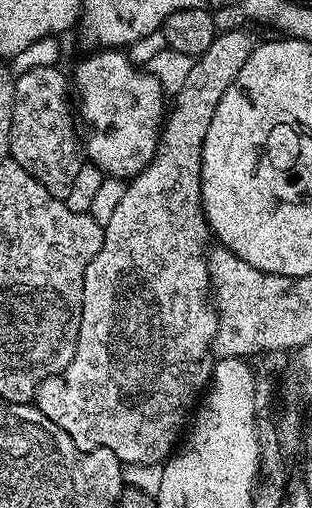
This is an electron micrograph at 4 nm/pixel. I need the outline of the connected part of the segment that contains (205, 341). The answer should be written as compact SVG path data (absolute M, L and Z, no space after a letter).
M230 29L227 33L225 30L219 32L217 39L212 43L212 47L208 47L208 51L204 51L193 62L188 79L184 82L184 87L181 87L178 93L173 94L172 108L165 118L154 158L150 160L148 167L144 167L144 171L140 171L134 177L129 178L124 195L120 199L120 204L116 206L116 211L112 211L112 219L104 222L100 251L96 251L92 263L88 263L88 267L84 271L82 314L78 324L78 342L76 343L76 351L72 355L72 363L68 363L68 367L61 375L44 379L36 392L36 404L39 411L48 415L48 419L52 419L52 423L56 423L56 427L63 429L72 439L72 443L76 443L76 447L87 451L111 449L118 456L119 461L127 466L154 464L157 466L159 463L165 462L170 454L175 452L180 441L180 434L195 412L196 398L210 383L212 368L210 356L220 322L218 320L218 310L214 308L212 300L210 272L206 266L208 246L211 244L212 234L202 206L204 135L208 135L208 127L212 124L212 115L216 115L216 103L220 103L224 91L228 91L228 87L234 82L236 75L240 75L240 67L244 67L244 63L248 59L248 55L254 50L255 44L256 38L250 33L245 33L242 29Z

